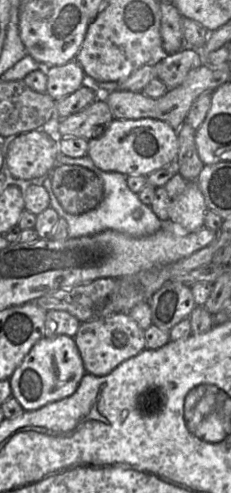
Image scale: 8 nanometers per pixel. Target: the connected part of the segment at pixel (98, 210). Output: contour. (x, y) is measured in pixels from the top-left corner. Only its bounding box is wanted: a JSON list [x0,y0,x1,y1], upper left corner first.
[48,155,163,238]

